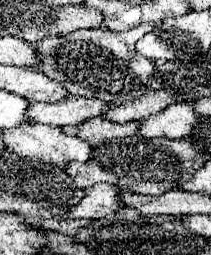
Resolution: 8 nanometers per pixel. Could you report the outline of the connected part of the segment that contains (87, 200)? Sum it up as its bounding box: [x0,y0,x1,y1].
[66,183,120,219]

